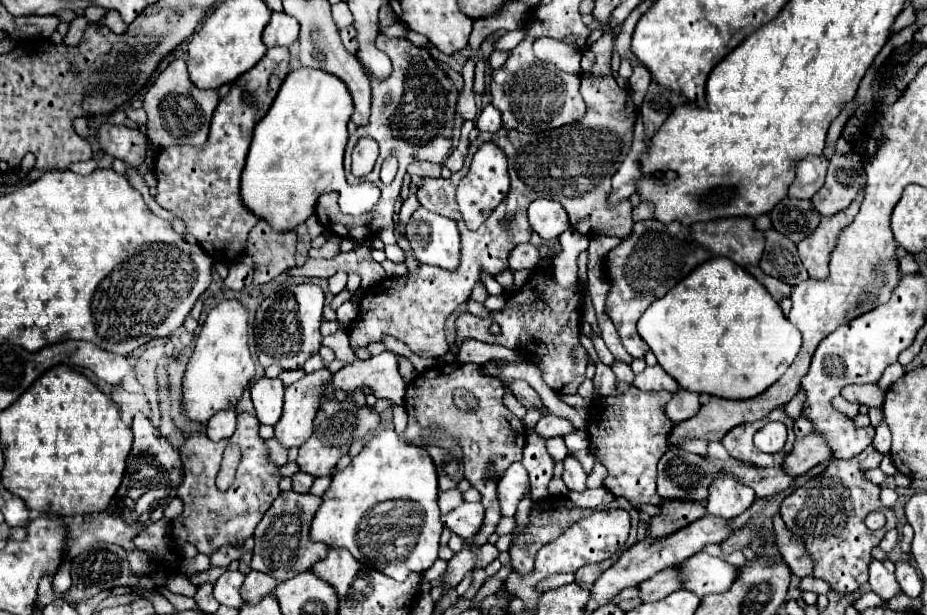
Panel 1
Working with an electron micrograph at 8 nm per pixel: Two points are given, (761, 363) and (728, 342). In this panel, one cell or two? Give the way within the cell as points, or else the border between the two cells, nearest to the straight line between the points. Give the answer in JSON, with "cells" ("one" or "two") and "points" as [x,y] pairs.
{"cells":"one","points":[[745,349]]}

